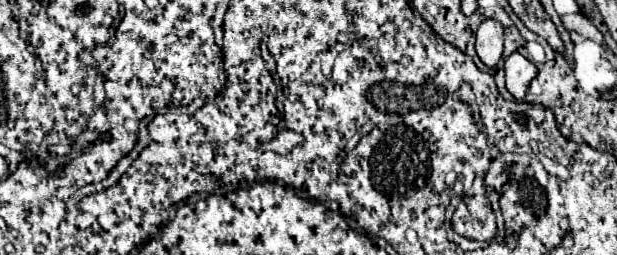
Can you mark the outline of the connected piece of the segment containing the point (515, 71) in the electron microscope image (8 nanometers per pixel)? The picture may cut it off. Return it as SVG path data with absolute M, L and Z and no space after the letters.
M514 52L504 60L504 70L506 70L506 88L508 88L508 92L514 98L522 100L526 96L530 80L538 74L536 66L528 58L524 58L522 54Z

